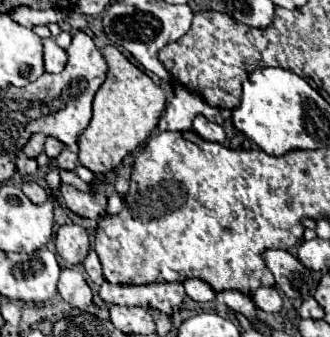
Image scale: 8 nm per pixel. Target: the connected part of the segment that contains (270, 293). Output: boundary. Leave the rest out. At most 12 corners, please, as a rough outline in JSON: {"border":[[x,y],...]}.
{"border":[[274,287],[256,289],[252,301],[268,313],[280,311],[282,297]]}

